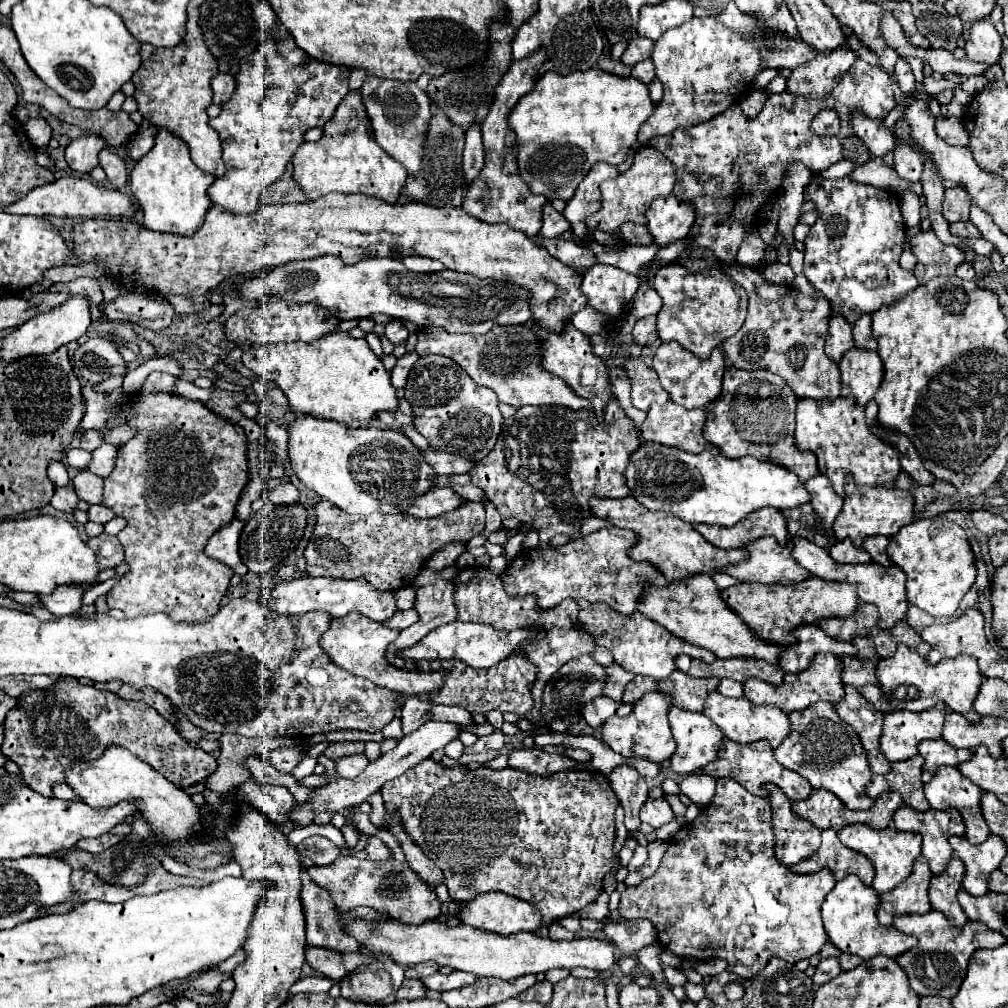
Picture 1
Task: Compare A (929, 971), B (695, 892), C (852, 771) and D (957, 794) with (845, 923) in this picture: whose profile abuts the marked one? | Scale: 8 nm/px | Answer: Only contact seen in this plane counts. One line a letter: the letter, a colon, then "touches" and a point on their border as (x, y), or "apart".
A: touches (907, 935)
B: touches (820, 912)
C: apart
D: apart

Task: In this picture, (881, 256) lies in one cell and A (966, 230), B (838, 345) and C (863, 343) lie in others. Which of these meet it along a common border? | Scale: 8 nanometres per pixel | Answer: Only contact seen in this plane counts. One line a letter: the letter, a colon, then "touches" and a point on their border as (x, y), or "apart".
A: apart
B: touches (842, 318)
C: touches (861, 315)

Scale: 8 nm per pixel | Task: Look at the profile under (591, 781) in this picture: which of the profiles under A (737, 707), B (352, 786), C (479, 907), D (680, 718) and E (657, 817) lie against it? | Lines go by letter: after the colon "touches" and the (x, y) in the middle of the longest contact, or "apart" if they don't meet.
A: apart
B: touches (404, 771)
C: touches (513, 897)
D: apart
E: apart

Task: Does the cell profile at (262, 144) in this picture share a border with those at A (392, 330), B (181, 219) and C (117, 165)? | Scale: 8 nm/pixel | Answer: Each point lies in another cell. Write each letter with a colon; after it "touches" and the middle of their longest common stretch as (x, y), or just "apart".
A: apart
B: touches (208, 193)
C: apart

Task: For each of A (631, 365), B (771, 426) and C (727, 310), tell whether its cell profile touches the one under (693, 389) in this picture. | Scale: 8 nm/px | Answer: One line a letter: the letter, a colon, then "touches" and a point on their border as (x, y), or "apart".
A: touches (659, 383)
B: touches (720, 389)
C: touches (689, 350)

